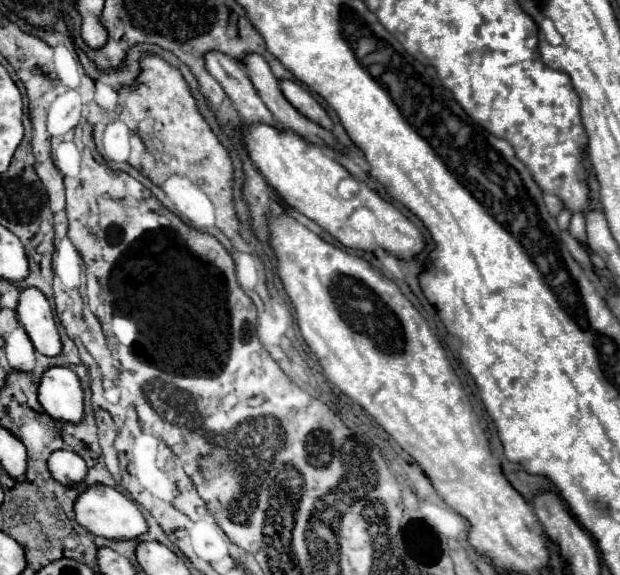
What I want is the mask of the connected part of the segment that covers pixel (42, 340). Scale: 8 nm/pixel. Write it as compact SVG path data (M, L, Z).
M35 287L21 291L17 317L23 323L37 353L43 353L47 357L61 355L63 345L51 313L51 305L45 295L41 295L41 291Z

